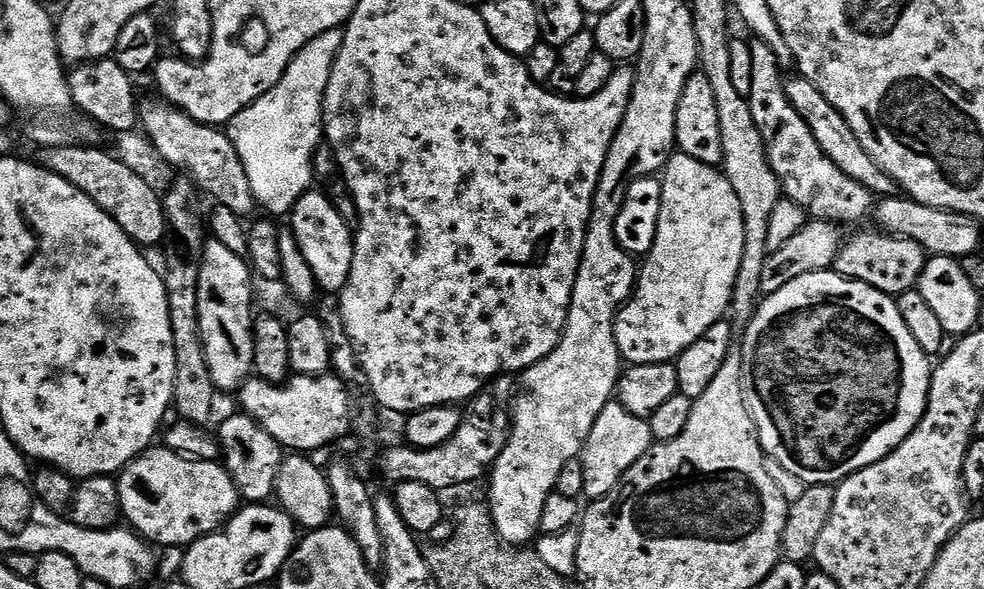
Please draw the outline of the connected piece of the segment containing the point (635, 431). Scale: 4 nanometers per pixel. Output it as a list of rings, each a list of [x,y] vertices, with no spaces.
[[[609,402],[598,414],[598,422],[590,430],[590,434],[584,443],[584,449],[581,450],[579,460],[582,462],[584,472],[584,496],[587,497],[592,492],[600,492],[604,496],[610,494],[618,486],[618,482],[646,454],[653,446],[652,431],[647,420],[638,418],[626,410],[619,402]]]

